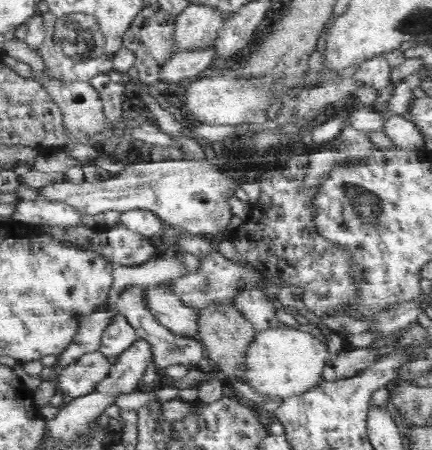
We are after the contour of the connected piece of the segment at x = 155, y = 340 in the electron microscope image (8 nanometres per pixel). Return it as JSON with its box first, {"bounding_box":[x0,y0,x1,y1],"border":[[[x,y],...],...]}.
{"bounding_box":[115,284,204,373],"border":[[[130,284],[118,292],[118,300],[115,307],[117,313],[124,316],[128,323],[136,329],[137,337],[142,338],[152,345],[154,352],[154,365],[156,373],[160,368],[168,368],[170,365],[186,365],[189,368],[198,368],[198,363],[204,358],[201,342],[194,337],[183,337],[172,333],[158,323],[154,314],[150,311],[148,300],[145,297],[146,288],[140,284]]]}

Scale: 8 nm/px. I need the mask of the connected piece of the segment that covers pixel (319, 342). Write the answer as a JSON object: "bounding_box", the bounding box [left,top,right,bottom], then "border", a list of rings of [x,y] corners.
{"bounding_box":[242,326,330,401],"border":[[[281,326],[279,328],[272,328],[264,332],[257,332],[255,336],[256,338],[254,338],[254,342],[250,344],[250,350],[248,351],[248,354],[246,354],[246,365],[248,372],[246,372],[245,379],[242,382],[254,389],[257,393],[272,400],[282,401],[290,396],[302,395],[304,392],[308,392],[308,390],[311,390],[312,388],[314,388],[314,386],[322,382],[324,367],[326,366],[326,360],[330,353],[327,350],[326,342],[319,336],[319,334],[317,334],[316,332],[308,334],[308,332],[303,332],[303,330],[300,329]]]}

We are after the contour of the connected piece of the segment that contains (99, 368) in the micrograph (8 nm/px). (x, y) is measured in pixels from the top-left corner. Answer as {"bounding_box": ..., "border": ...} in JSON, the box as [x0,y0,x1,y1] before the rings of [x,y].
{"bounding_box":[57,351,112,399],"border":[[[99,351],[84,354],[60,372],[57,388],[74,399],[91,394],[108,377],[112,361]]]}

